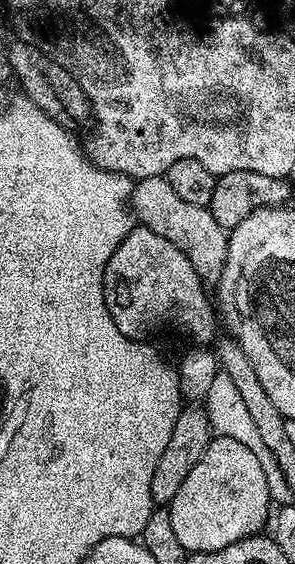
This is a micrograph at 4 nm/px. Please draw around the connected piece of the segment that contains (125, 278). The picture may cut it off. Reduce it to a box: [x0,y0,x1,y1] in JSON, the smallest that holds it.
[104,226,216,345]

